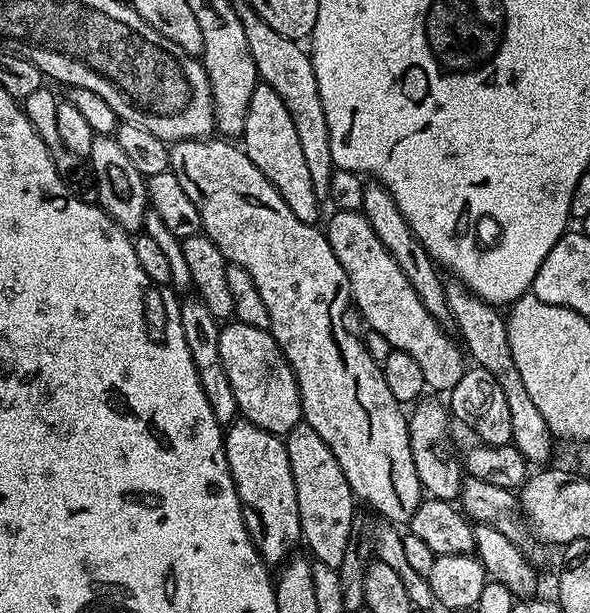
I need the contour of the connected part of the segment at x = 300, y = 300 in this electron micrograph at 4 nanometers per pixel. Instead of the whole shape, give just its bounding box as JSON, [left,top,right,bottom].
[169,137,424,524]

